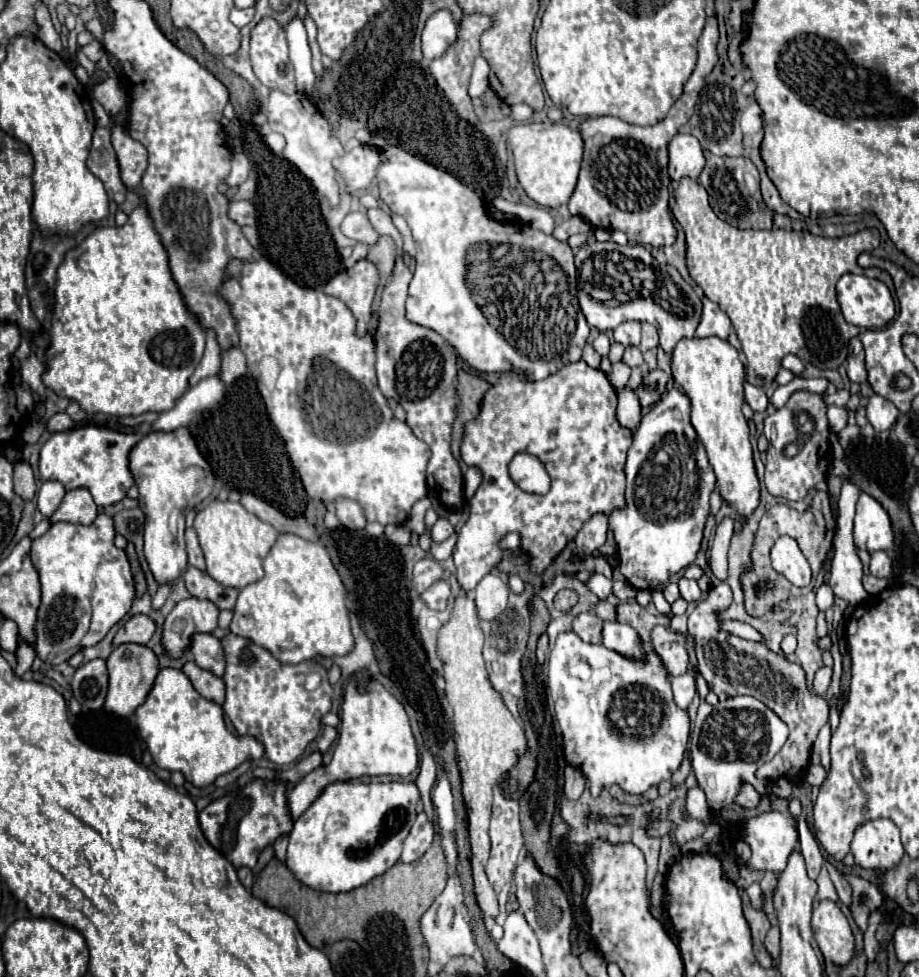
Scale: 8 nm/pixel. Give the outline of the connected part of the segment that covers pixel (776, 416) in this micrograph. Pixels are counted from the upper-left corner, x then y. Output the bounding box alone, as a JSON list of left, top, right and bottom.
[765,391,831,501]

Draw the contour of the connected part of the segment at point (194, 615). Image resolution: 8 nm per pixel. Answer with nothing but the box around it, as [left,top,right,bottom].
[163,599,217,657]

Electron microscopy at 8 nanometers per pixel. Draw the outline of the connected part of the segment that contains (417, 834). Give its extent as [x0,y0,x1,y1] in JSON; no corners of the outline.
[401,813,435,863]

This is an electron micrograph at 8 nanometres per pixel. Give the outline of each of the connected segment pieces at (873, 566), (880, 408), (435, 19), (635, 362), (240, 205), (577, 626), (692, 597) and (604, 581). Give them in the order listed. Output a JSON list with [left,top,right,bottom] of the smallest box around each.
[[869,551,891,579],[867,395,899,431],[421,9,457,59],[623,347,645,367],[229,201,257,225],[573,613,603,643],[679,577,701,603],[589,573,611,601]]

